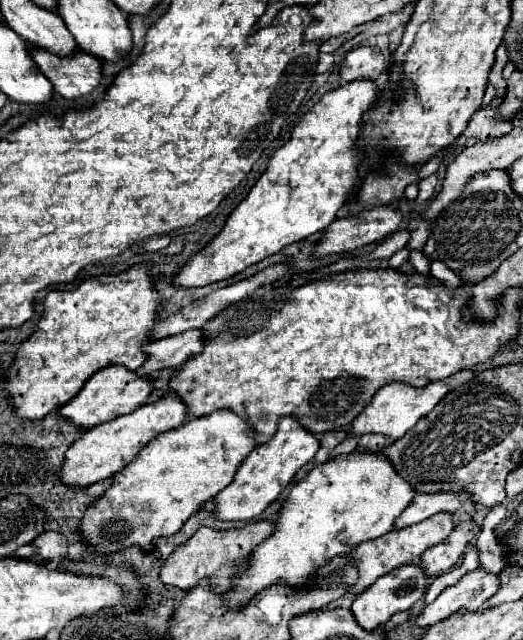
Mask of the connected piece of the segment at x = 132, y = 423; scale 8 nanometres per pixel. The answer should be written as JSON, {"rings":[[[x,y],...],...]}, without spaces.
{"rings":[[[162,397],[154,403],[142,405],[136,411],[128,415],[120,415],[108,423],[100,423],[92,429],[86,429],[68,449],[62,479],[68,485],[92,485],[98,481],[104,481],[106,477],[112,477],[114,473],[122,471],[124,465],[136,459],[136,453],[140,453],[142,447],[146,447],[154,437],[158,437],[164,431],[170,431],[174,427],[180,427],[186,421],[188,407],[180,397]]]}

